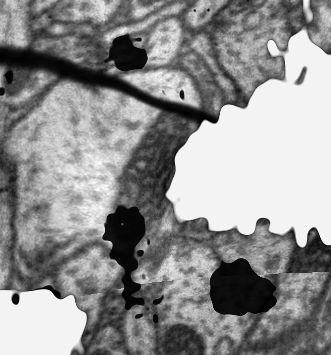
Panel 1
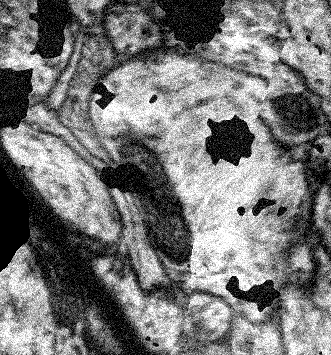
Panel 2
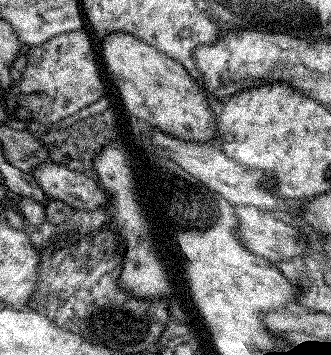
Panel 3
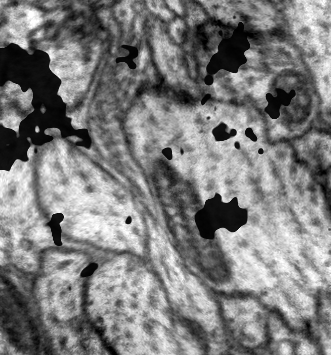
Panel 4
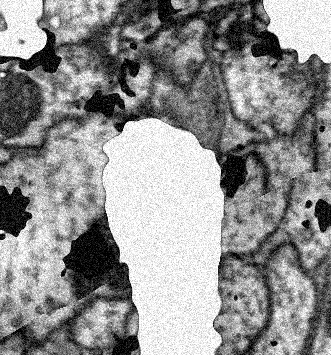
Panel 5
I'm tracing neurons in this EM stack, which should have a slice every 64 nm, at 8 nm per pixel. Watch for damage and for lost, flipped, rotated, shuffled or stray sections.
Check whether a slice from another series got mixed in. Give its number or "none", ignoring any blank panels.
none

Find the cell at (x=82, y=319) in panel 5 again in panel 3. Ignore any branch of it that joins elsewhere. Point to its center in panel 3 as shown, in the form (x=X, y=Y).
(x=265, y=236)

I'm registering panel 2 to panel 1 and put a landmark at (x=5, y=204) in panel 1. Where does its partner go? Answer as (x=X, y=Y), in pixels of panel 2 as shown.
(x=276, y=240)

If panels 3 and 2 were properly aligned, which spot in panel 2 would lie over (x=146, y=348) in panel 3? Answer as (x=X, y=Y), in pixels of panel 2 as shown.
(x=323, y=132)

